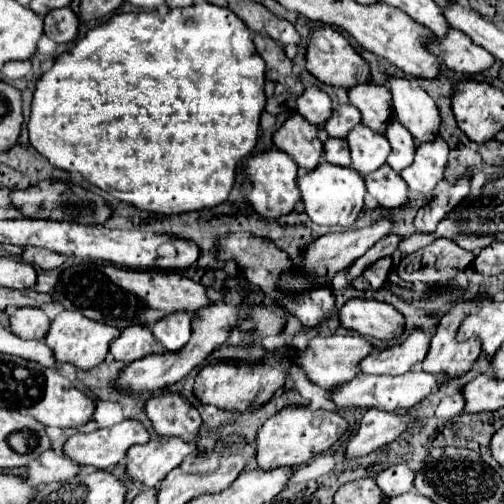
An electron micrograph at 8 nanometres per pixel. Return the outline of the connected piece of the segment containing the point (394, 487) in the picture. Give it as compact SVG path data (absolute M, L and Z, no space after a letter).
M393 465L377 475L377 485L383 489L387 497L397 497L407 493L413 487L413 477L415 473L407 469L405 465Z

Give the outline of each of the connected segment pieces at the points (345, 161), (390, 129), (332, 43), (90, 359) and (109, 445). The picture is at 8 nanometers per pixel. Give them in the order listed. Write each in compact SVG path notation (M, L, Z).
M327 139L323 143L323 157L325 161L333 163L333 165L341 165L341 167L349 167L351 165L351 157L349 157L349 147L345 139Z
M391 119L387 125L385 137L391 145L391 153L387 157L387 163L395 171L401 171L407 165L411 165L413 153L415 153L415 139L411 137L411 133L407 133L407 129L403 129L403 125L399 125L397 119Z
M321 25L315 27L309 35L309 45L305 51L305 67L311 75L315 75L321 83L335 85L335 87L353 87L359 81L369 81L369 65L357 55L357 51L349 45L349 41L333 27Z
M61 311L53 323L49 325L49 331L45 335L47 345L51 347L51 351L55 353L57 361L61 363L71 363L79 369L91 369L95 365L99 365L107 353L109 353L109 345L111 341L119 337L119 329L103 325L99 321L91 321L87 317L83 317L79 311Z
M125 419L109 429L97 429L91 433L75 433L63 447L65 455L79 465L93 465L107 469L117 465L127 449L135 443L147 443L151 439L145 425L137 419Z

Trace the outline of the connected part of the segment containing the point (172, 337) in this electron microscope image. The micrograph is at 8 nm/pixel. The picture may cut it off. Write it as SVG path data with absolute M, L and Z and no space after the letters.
M173 313L171 317L157 321L151 331L165 351L179 351L191 337L191 317L189 313Z

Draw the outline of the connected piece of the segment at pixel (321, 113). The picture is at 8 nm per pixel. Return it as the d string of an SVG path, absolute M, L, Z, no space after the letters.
M317 85L305 87L305 91L297 97L297 111L313 125L323 127L325 121L331 117L333 103L325 91L321 91Z

